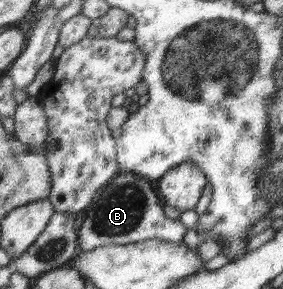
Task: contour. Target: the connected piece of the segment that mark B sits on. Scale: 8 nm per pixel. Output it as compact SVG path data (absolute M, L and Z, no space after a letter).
M141 173L117 174L88 206L89 212L78 234L78 251L87 252L99 246L125 245L149 239L161 239L174 243L183 242L187 228L179 219L166 218L157 194L152 190L150 179Z

